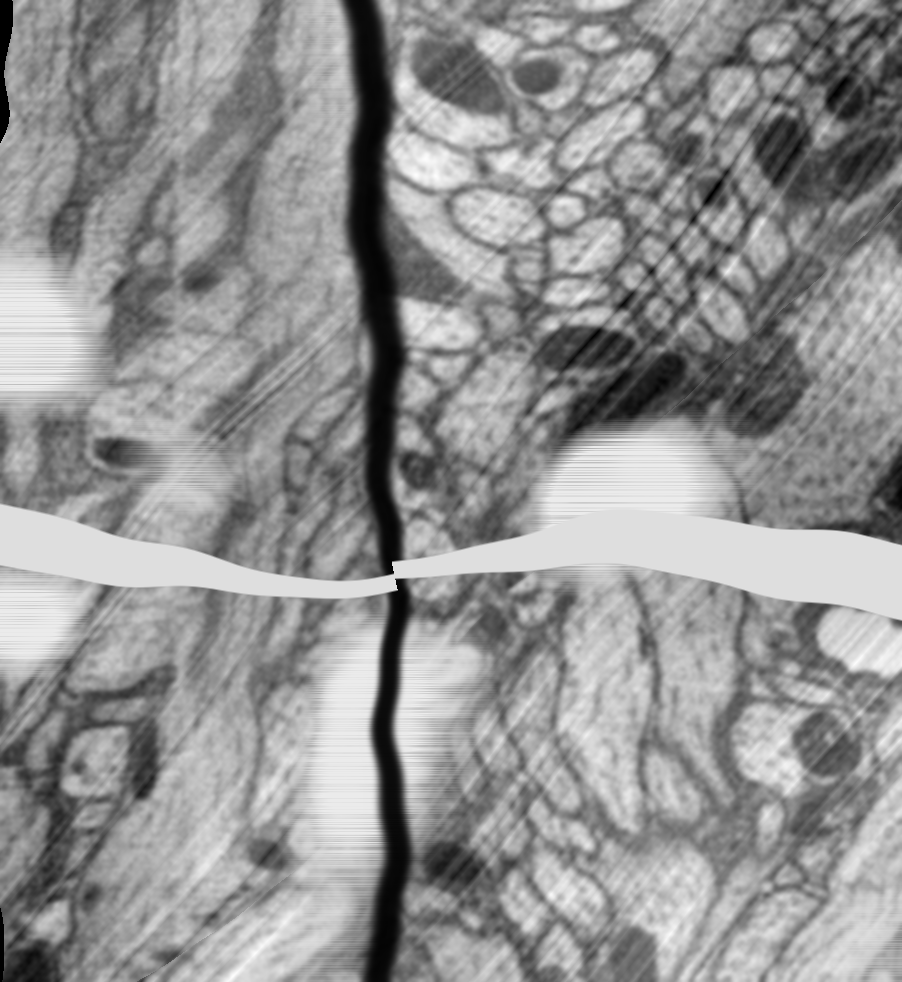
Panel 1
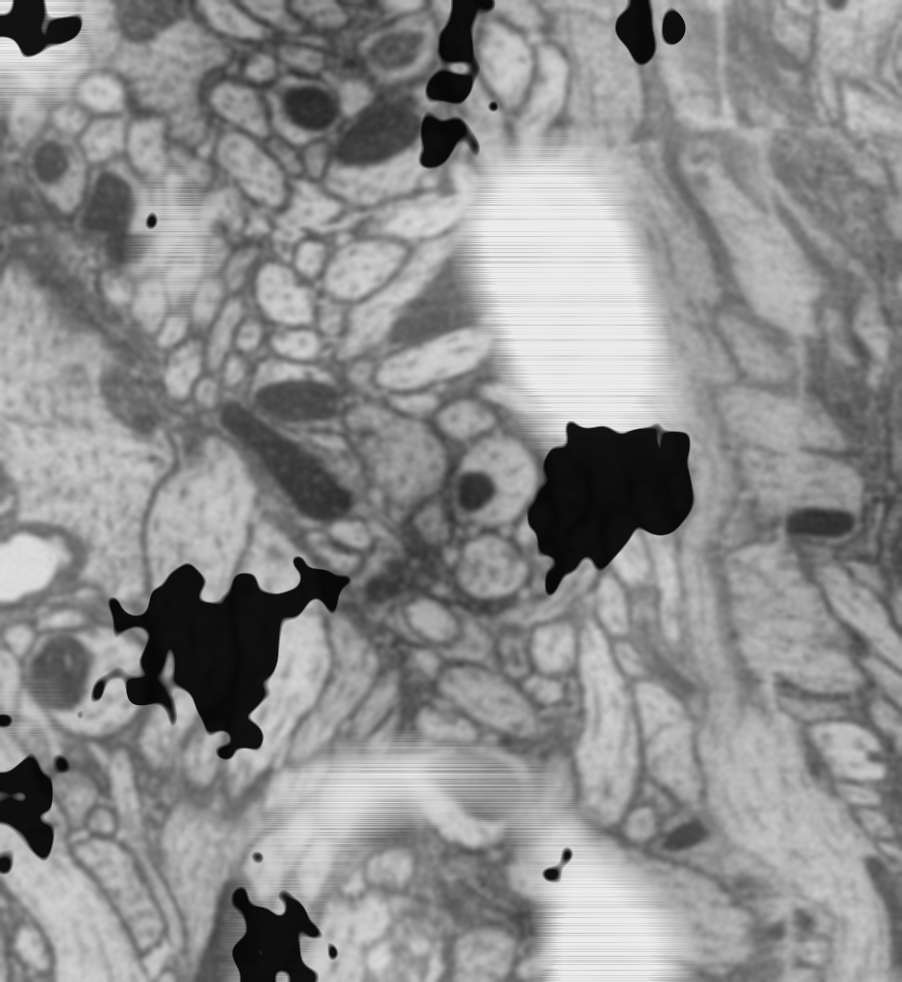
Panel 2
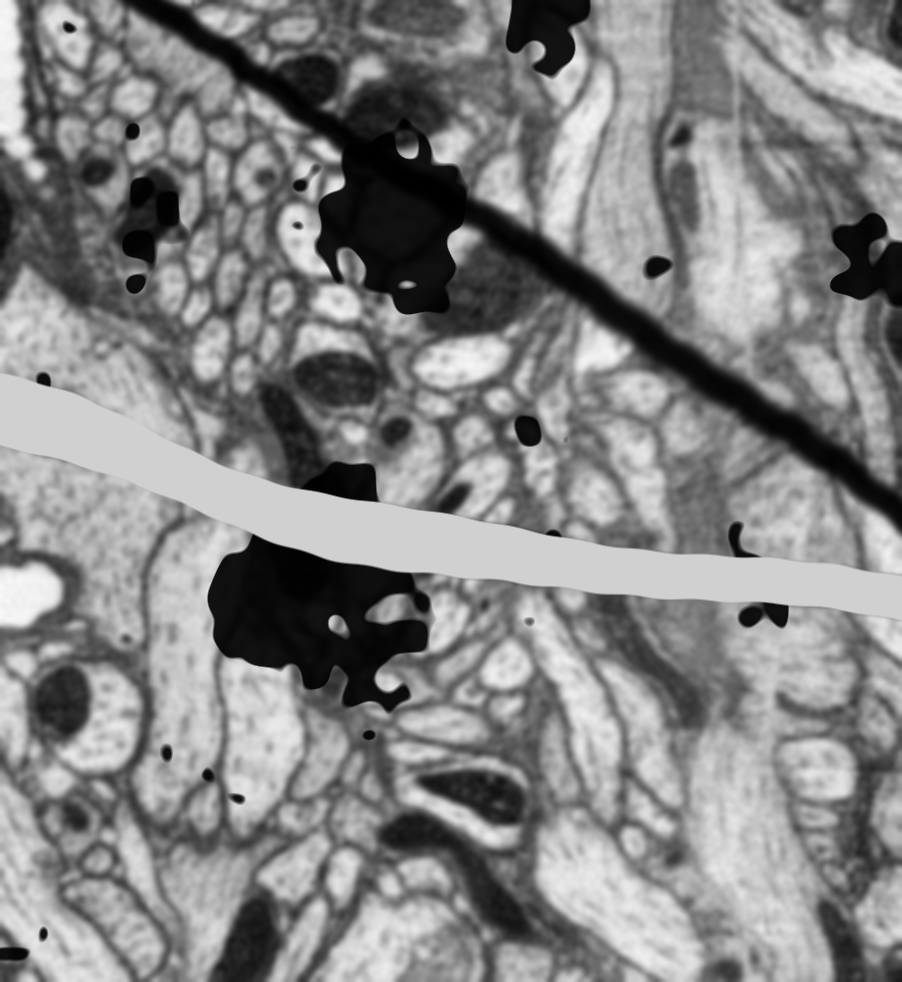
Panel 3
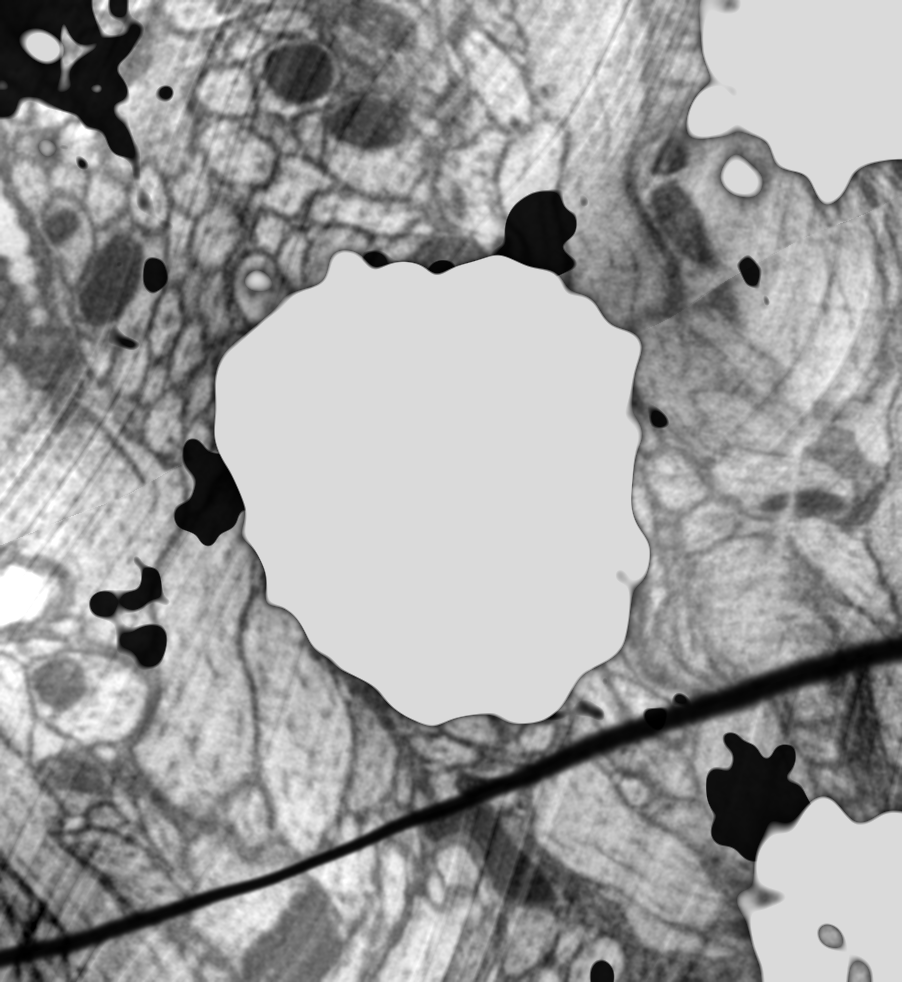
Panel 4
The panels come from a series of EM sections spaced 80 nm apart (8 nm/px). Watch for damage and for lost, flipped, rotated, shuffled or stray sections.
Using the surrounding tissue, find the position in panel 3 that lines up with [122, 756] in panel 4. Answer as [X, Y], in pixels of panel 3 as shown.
[113, 788]

